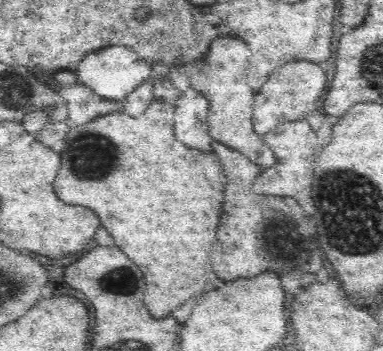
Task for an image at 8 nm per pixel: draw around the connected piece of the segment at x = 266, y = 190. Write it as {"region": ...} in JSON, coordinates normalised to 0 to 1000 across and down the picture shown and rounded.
{"region":[[[791,342],[728,353],[728,365],[708,370],[702,382],[684,385],[687,399],[697,405],[702,422],[715,433],[718,467],[684,481],[679,501],[663,513],[658,530],[666,550],[726,561],[765,561],[807,524],[802,479],[807,479],[807,462],[817,462],[807,450],[817,444],[828,393],[822,393],[817,365],[802,348],[791,348]]]}

